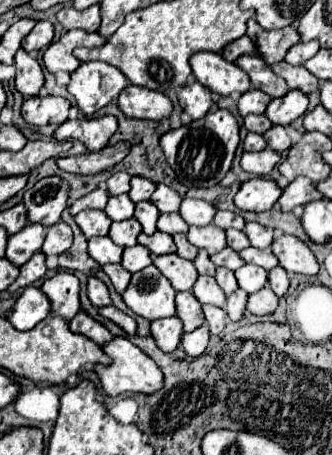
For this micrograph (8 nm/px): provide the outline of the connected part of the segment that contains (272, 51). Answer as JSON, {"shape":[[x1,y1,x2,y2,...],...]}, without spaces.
{"shape":[[255,18,247,22,247,36,255,42,257,52,269,66,281,62,287,50,299,42,299,32,295,26,285,26,279,30,265,30,259,26]]}

